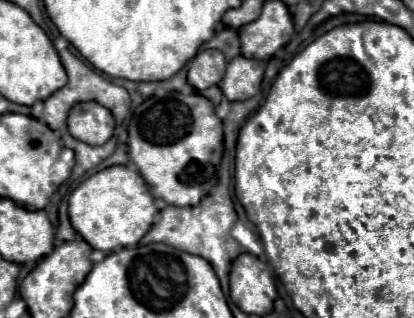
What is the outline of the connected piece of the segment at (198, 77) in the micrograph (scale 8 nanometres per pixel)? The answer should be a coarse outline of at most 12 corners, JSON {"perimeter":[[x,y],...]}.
{"perimeter":[[202,50],[188,66],[188,82],[198,92],[224,78],[220,50]]}

